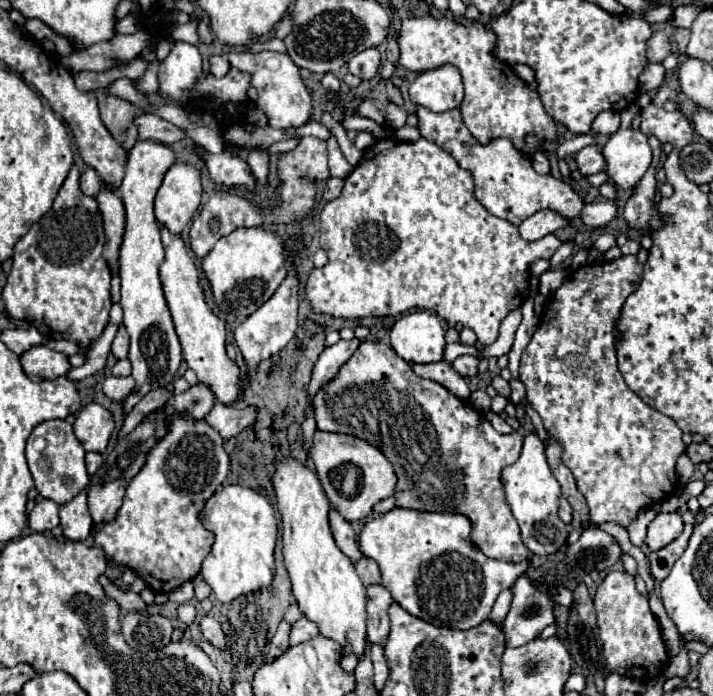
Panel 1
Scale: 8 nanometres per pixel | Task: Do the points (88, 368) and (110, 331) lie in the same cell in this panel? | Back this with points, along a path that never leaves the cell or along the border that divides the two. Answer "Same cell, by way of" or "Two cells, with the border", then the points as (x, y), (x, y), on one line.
Same cell, by way of (96, 352)

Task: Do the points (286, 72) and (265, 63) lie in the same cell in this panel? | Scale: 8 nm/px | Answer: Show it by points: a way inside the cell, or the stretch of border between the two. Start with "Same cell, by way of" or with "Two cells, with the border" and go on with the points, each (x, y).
Same cell, by way of (284, 59)

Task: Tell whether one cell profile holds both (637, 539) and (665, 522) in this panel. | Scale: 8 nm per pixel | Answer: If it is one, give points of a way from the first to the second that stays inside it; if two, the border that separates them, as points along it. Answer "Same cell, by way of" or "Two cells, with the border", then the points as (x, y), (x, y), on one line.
Two cells, with the border (645, 543), (648, 525), (650, 524), (650, 521), (652, 521), (652, 519), (654, 519), (654, 517), (659, 513)

